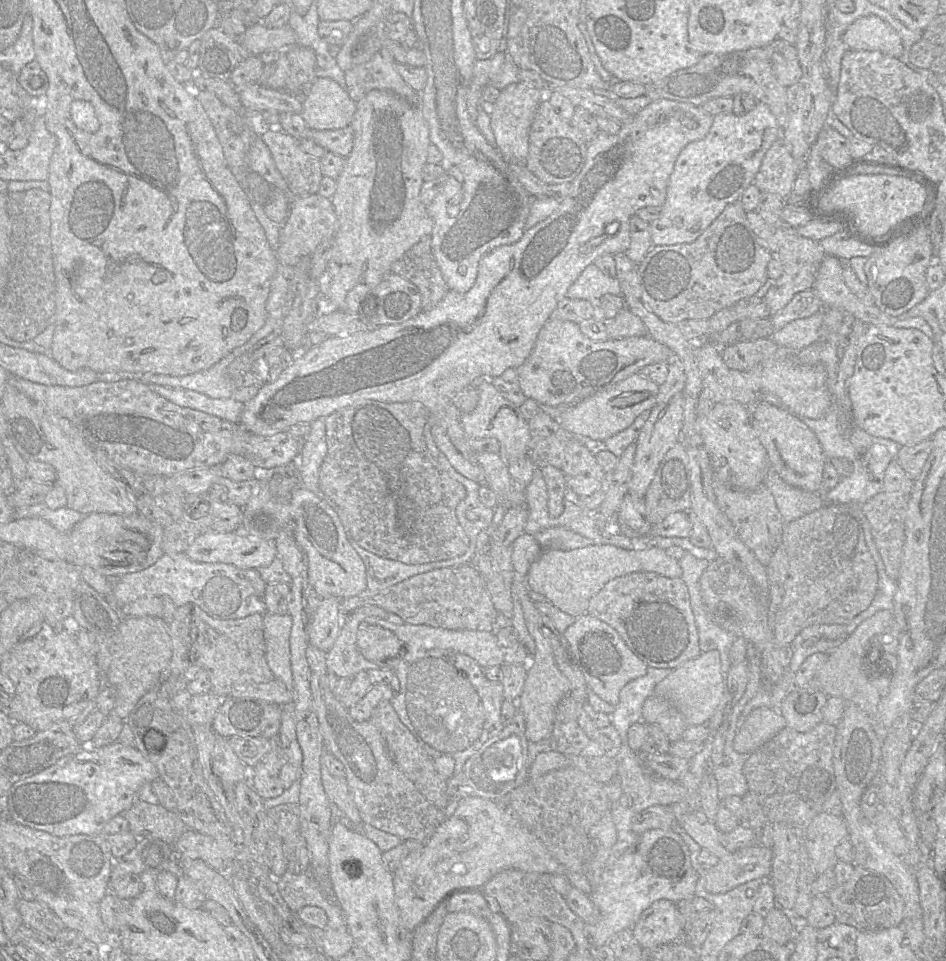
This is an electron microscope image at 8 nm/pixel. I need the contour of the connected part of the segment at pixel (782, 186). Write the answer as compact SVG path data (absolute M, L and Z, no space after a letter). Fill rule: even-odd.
M779 137L765 153L753 183L761 193L773 193L786 198L799 171L800 162L792 157L784 139Z

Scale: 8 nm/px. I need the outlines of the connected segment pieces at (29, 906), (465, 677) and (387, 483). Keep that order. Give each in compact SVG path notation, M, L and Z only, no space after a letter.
M20 898L17 907L23 925L51 939L54 939L59 932L66 929L61 919L40 901Z
M432 649L412 663L401 660L393 670L399 680L400 689L391 699L391 704L400 721L413 734L421 747L434 759L450 756L455 760L453 774L460 773L465 762L488 740L504 729L501 708L504 690L501 682L489 680L473 658L454 651Z
M373 401L340 409L325 418L327 455L320 469L320 488L344 510L352 537L360 547L380 557L406 564L423 564L452 559L463 555L469 544L469 538L456 516L456 507L465 498L466 489L460 482L453 479L447 470L440 465L438 459L429 452L424 437L424 428L429 416L427 408L419 402L387 403Z

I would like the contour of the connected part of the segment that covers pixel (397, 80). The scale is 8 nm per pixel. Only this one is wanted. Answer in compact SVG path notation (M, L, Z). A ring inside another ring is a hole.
M386 45L373 57L345 72L346 91L358 103L371 90L390 91L419 107L419 94L414 91L395 69L395 61Z

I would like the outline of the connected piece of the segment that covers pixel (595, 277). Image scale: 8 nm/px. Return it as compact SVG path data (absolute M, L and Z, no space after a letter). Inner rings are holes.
M594 264L588 265L566 292L566 297L598 302L605 294L622 295L616 277L609 277Z

